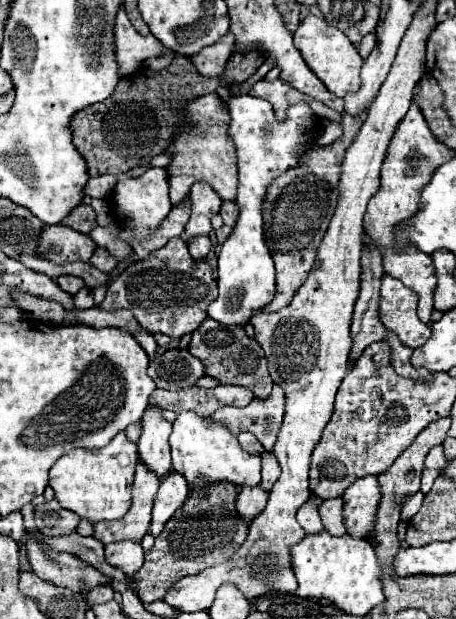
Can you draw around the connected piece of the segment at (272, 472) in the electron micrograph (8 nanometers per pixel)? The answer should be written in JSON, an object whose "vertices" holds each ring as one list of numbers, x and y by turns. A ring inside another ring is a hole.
{"vertices":[[264,452,262,454,262,482,260,482,260,488,264,492,270,492,274,482,278,480,278,476,280,476,280,470,278,470,278,462,276,462,274,454]]}

